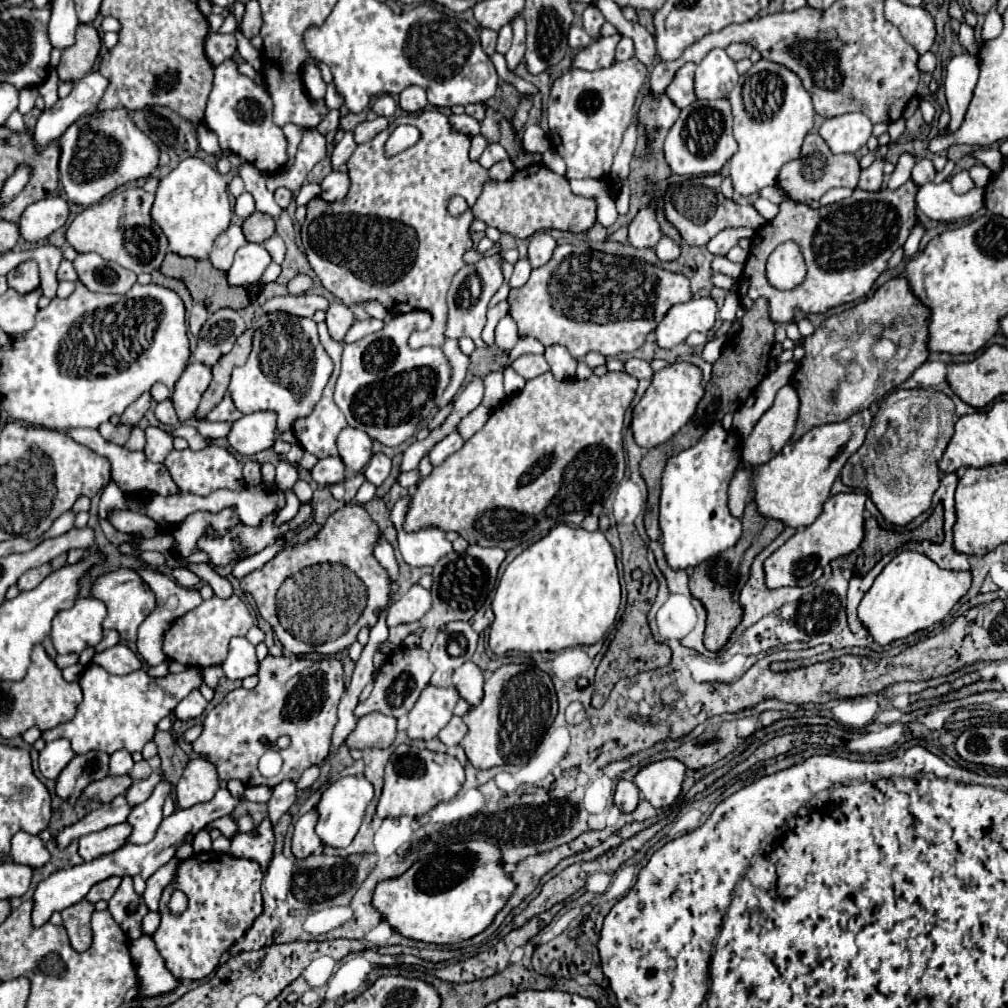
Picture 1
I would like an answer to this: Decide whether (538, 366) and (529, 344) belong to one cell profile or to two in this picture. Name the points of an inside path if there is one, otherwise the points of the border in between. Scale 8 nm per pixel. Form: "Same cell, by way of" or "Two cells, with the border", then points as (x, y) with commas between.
Two cells, with the border (511, 366), (519, 357), (522, 357), (523, 355), (543, 354)

